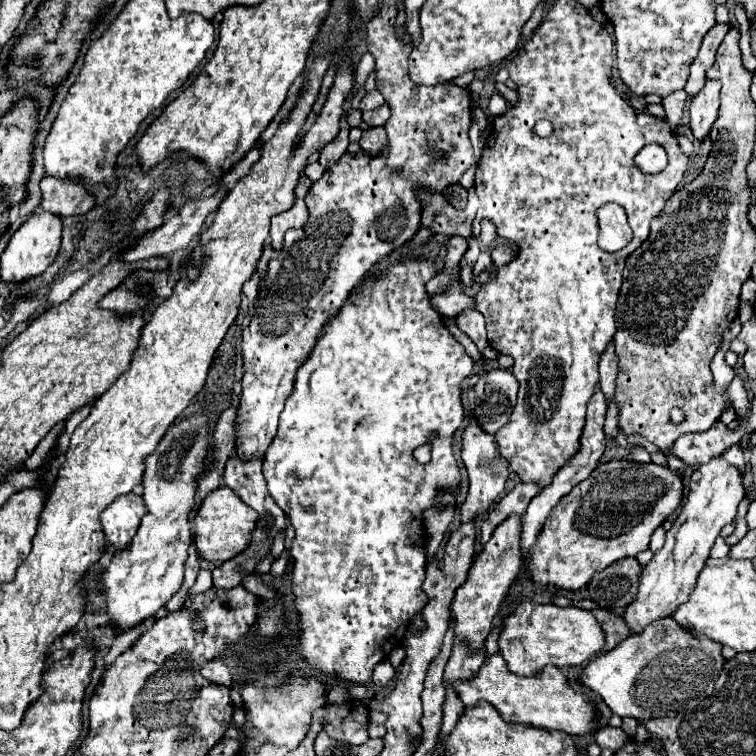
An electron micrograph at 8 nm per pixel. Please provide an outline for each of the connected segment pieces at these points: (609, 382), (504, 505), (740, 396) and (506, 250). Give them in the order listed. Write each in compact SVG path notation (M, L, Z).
M612 344L600 356L598 370L600 370L600 388L604 392L606 402L610 402L612 396L614 396L614 380L616 380L616 372L618 372L618 358L614 354Z
M522 482L516 484L512 492L508 492L500 502L494 504L494 508L490 510L488 518L482 524L482 544L486 544L492 536L492 532L496 530L496 526L500 526L506 518L510 516L522 516L526 512L528 502L540 492L540 486L534 482Z
M736 375L732 382L728 386L728 396L738 412L738 416L744 416L750 400L748 400L748 394L746 394L746 388L744 388L744 380Z
M498 246L498 248L494 248L490 254L492 254L492 262L494 262L496 266L510 264L510 262L516 258L516 252L514 252L510 246Z

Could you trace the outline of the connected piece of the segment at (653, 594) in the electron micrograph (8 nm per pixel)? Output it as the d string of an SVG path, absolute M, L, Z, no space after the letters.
M714 456L708 464L702 464L692 472L690 490L680 508L680 514L674 520L670 532L666 532L664 546L644 566L636 600L622 614L632 632L642 632L650 622L674 614L674 610L684 604L684 600L688 600L690 588L692 584L696 584L696 576L704 568L714 540L718 538L722 526L734 520L736 508L742 498L742 472L736 466L728 464L722 456Z

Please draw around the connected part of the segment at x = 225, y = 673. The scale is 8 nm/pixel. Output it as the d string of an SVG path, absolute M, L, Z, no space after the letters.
M212 660L212 662L204 664L204 668L200 670L200 674L206 680L210 680L214 684L222 684L226 688L232 688L232 684L234 684L232 682L232 672L230 672L230 668L222 660Z

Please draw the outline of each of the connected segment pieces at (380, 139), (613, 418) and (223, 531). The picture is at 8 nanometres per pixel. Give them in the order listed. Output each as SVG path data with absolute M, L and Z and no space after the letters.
M372 126L372 128L366 128L362 132L362 140L360 140L360 146L362 150L368 150L368 152L380 152L386 144L386 132L382 126Z
M612 400L612 404L608 404L608 414L606 414L606 434L608 436L616 436L616 430L618 430L618 412L616 412L616 404Z
M220 486L212 490L200 504L200 510L194 518L194 544L202 558L210 562L226 562L244 552L248 548L252 532L256 528L256 512L248 508L228 486Z

